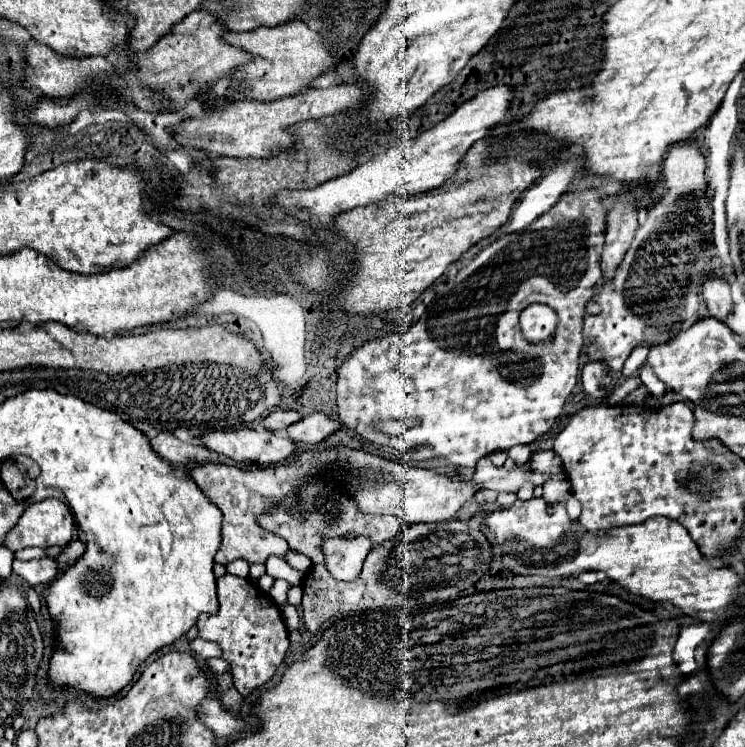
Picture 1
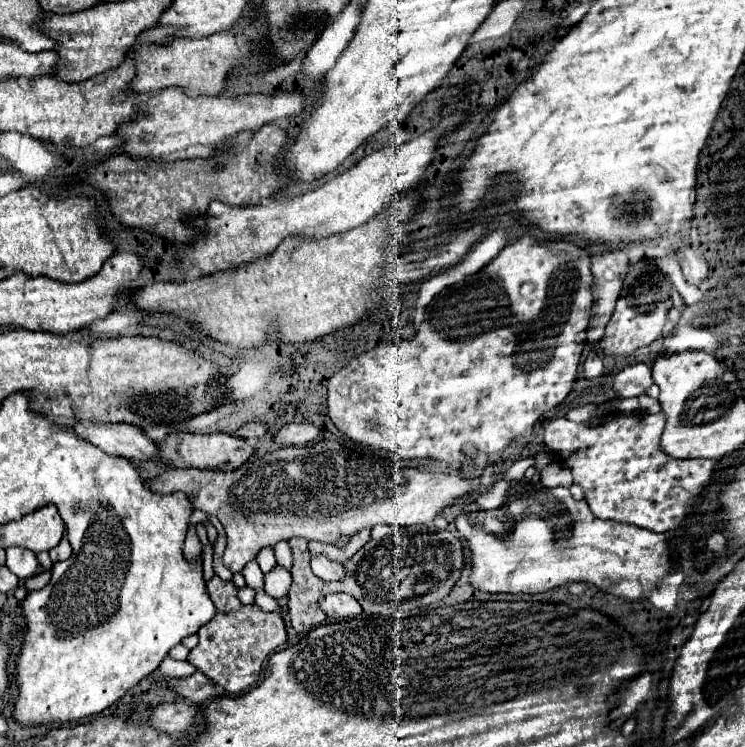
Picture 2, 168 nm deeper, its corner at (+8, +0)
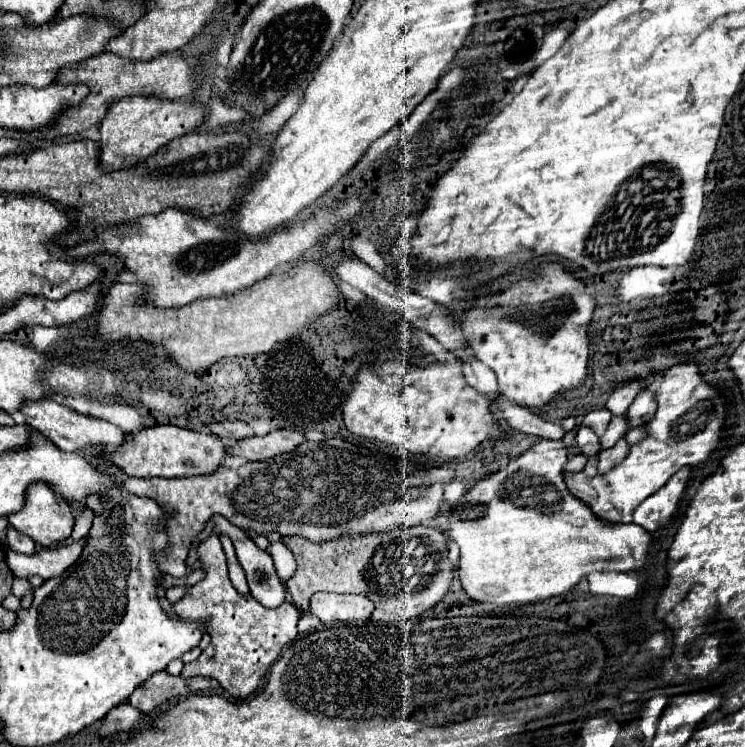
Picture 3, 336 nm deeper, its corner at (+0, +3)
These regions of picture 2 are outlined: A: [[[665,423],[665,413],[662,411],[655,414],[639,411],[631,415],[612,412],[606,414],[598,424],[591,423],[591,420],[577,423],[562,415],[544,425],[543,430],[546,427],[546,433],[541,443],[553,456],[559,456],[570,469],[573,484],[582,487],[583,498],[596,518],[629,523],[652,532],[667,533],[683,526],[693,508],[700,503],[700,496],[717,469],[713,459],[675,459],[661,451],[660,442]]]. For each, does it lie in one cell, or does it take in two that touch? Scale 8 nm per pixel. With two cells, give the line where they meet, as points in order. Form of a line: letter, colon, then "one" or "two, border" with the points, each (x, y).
A: one

